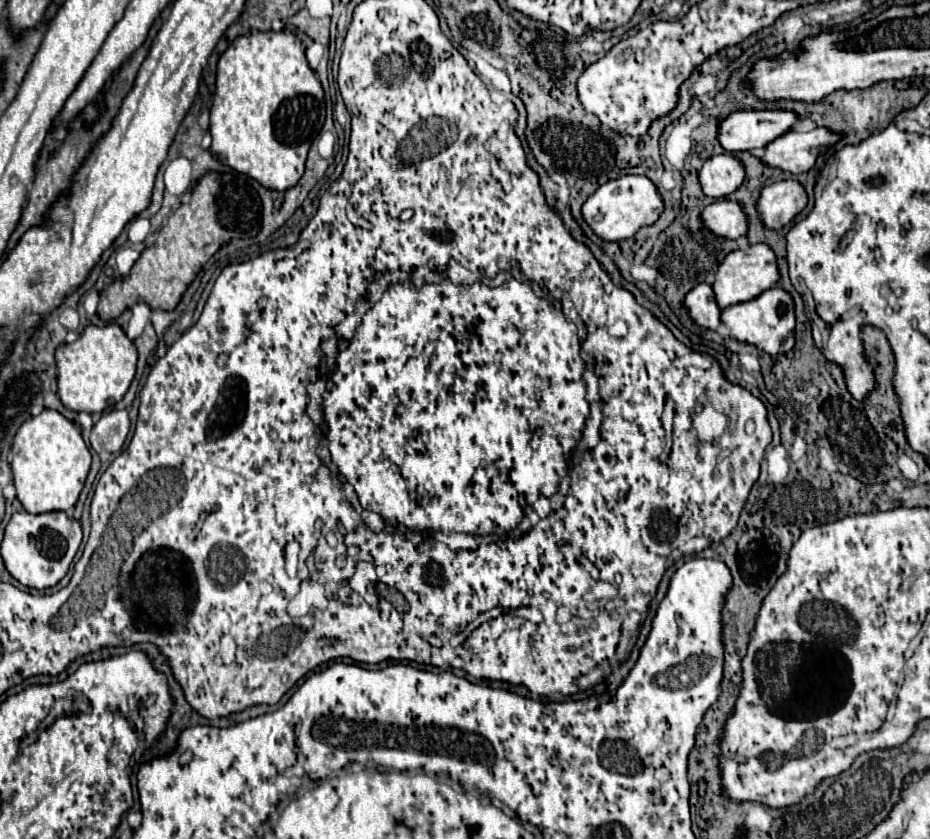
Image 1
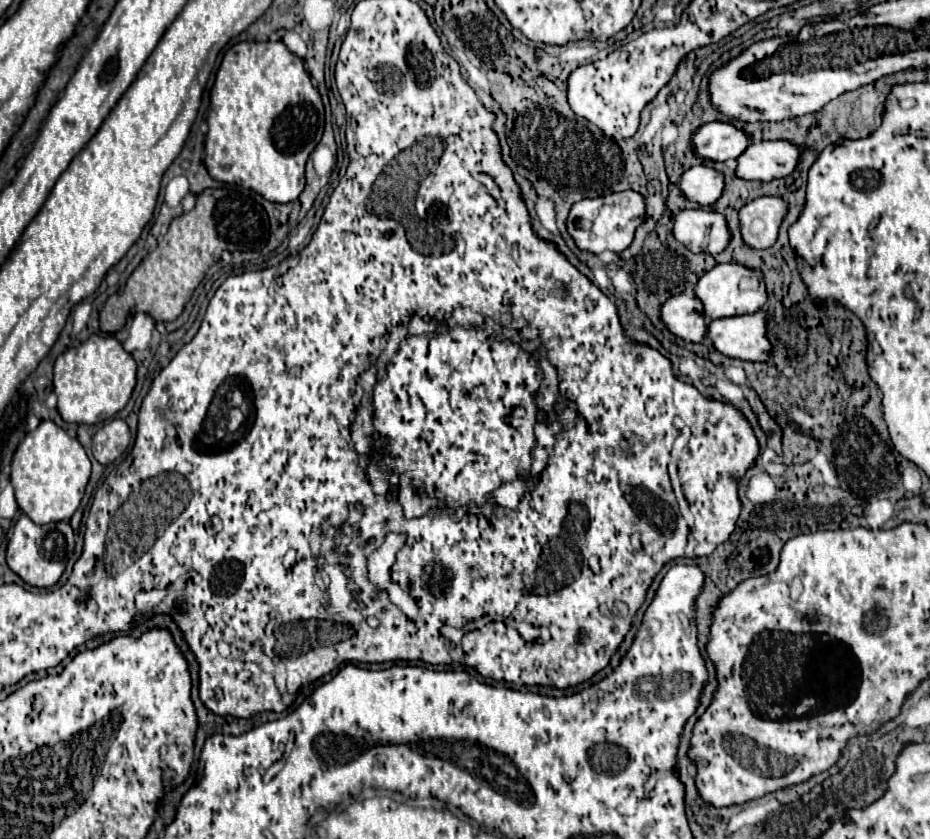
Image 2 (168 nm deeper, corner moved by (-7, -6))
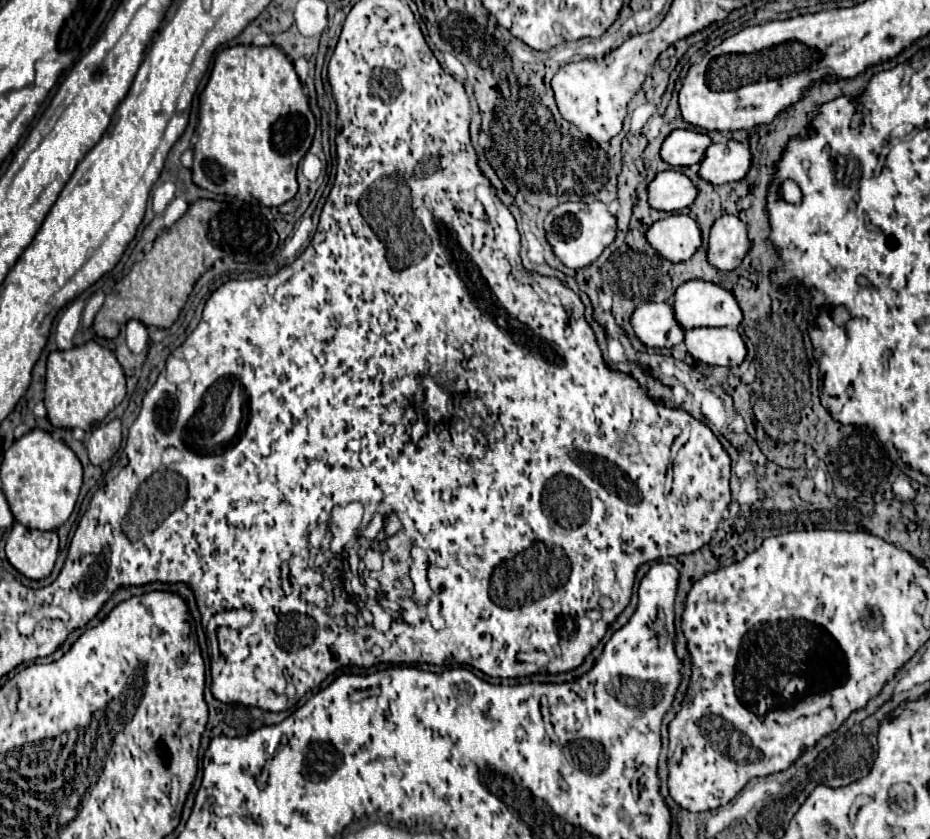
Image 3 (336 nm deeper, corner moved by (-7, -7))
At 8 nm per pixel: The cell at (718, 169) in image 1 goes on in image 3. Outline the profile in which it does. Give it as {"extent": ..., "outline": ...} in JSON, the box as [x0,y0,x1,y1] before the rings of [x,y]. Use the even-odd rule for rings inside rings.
{"extent":[650,171,698,211],"outline":[[[662,171],[650,185],[650,207],[680,211],[698,197],[698,187],[682,171]]]}

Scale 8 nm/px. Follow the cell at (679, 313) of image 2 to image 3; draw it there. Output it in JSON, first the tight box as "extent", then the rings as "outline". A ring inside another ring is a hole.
{"extent":[632,303,684,347],"outline":[[[646,303],[632,315],[640,341],[648,347],[674,347],[684,341],[684,327],[672,315],[672,303]]]}

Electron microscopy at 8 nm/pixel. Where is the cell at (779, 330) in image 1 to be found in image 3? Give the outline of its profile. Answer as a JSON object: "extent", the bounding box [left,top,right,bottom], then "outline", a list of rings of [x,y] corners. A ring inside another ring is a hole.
{"extent":[684,327,748,367],"outline":[[[696,327],[688,329],[684,337],[688,353],[710,365],[738,367],[748,353],[748,347],[732,327]]]}

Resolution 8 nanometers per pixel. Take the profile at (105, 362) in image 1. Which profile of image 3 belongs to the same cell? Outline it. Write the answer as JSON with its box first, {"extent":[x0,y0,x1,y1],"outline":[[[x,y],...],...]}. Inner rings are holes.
{"extent":[44,341,126,431],"outline":[[[86,341],[80,347],[54,351],[48,355],[44,393],[48,419],[54,427],[80,427],[84,431],[90,431],[126,397],[126,375],[110,349],[98,345],[96,341]]]}

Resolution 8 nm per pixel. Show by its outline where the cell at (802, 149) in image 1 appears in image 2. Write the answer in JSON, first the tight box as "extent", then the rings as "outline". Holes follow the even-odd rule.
{"extent":[734,142,800,182],"outline":[[[752,142],[738,158],[734,174],[742,180],[770,182],[792,174],[800,158],[800,150],[790,142]]]}

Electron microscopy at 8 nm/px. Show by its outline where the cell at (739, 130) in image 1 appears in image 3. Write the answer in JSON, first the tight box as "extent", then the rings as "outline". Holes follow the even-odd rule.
{"extent":[660,129,712,167],"outline":[[[676,129],[662,143],[660,155],[674,167],[692,167],[700,165],[700,159],[704,159],[704,151],[708,151],[710,145],[712,139],[708,133]]]}

